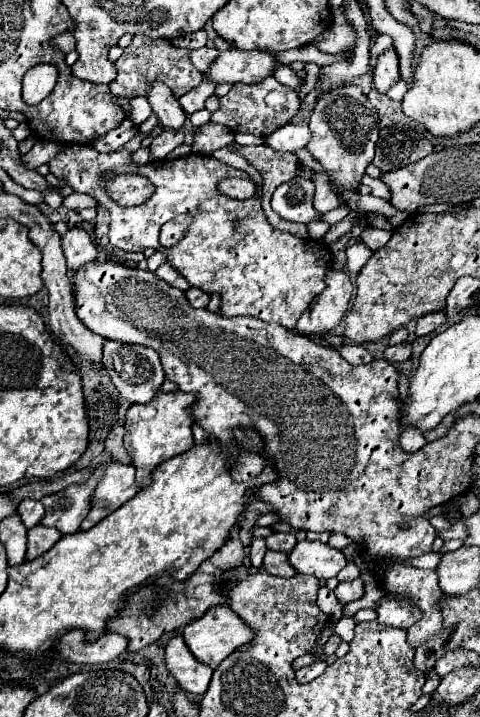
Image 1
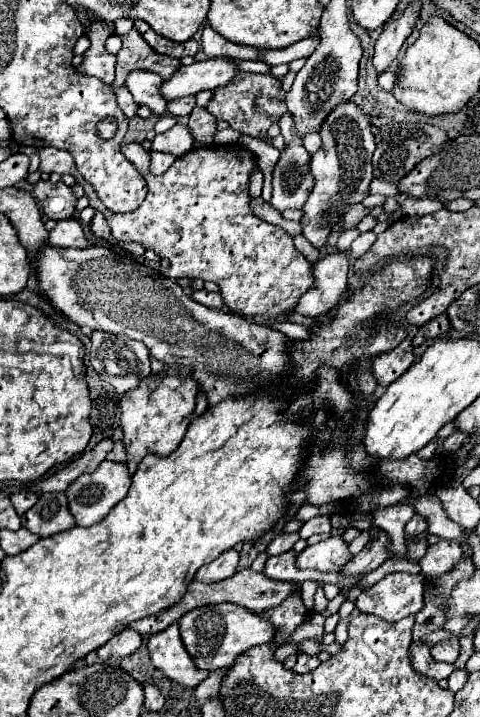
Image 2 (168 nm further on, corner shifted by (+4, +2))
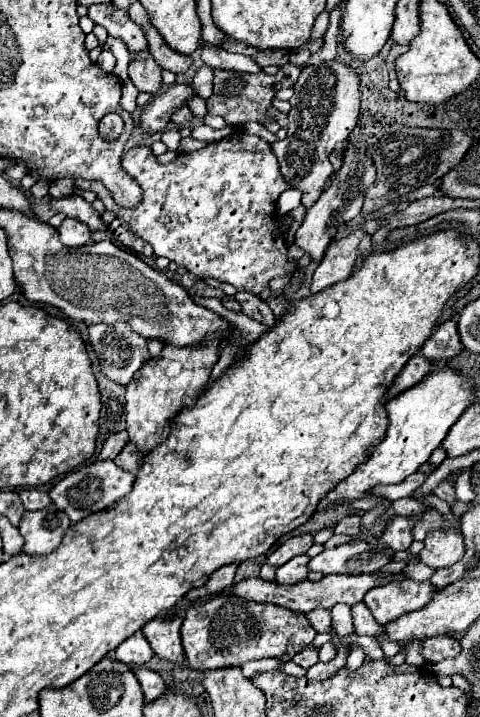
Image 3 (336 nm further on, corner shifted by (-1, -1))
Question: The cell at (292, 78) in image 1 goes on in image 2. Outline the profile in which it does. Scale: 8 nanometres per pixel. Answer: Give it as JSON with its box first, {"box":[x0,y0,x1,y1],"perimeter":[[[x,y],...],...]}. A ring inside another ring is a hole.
{"box":[237,61,271,73],"perimeter":[[[237,61],[241,71],[253,71],[253,73],[271,73],[271,67],[263,61]]]}

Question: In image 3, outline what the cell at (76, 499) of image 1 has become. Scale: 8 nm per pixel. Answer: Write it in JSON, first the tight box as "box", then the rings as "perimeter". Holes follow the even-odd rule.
{"box":[18,504,72,556],"perimeter":[[[54,504],[34,512],[26,510],[18,524],[18,530],[24,538],[22,554],[28,554],[28,556],[50,554],[52,550],[58,548],[70,524],[72,522],[66,520],[66,514],[58,512]]]}

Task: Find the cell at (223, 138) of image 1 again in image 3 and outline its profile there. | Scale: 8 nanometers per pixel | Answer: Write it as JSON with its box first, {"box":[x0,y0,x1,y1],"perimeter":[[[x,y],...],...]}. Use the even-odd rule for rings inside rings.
{"box":[186,96,208,118],"perimeter":[[[192,96],[192,98],[188,98],[188,100],[186,100],[186,106],[192,110],[194,116],[204,118],[204,116],[208,114],[208,112],[206,112],[206,100],[200,98],[200,96]]]}

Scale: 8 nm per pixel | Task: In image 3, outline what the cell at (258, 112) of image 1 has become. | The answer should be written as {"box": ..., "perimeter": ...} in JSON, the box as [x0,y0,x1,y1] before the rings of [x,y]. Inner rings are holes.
{"box":[206,64,302,124],"perimeter":[[[284,64],[274,76],[268,76],[266,72],[258,74],[246,74],[246,72],[234,72],[234,70],[214,70],[214,92],[206,100],[208,112],[222,116],[228,124],[246,124],[246,122],[266,122],[270,120],[266,116],[266,110],[272,106],[272,98],[280,88],[292,88],[298,80],[302,68],[296,64]]]}

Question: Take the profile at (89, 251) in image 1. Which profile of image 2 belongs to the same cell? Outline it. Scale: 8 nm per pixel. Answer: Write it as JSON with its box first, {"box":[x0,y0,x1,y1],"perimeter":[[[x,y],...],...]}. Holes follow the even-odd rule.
{"box":[49,219,87,249],"perimeter":[[[63,219],[57,221],[57,227],[49,233],[49,245],[59,249],[85,249],[87,239],[83,233],[83,227],[77,219]]]}

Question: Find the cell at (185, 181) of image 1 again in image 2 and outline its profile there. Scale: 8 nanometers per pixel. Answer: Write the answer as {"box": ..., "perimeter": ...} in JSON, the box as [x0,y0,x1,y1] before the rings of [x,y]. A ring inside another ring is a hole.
{"box":[39,143,313,317],"perimeter":[[[127,143],[121,147],[121,153],[141,171],[149,185],[147,201],[141,203],[139,209],[131,213],[113,213],[109,211],[99,197],[95,197],[95,189],[81,177],[81,173],[75,167],[75,161],[71,153],[55,147],[39,149],[41,157],[41,171],[43,173],[71,173],[79,185],[83,185],[85,195],[89,197],[89,205],[95,211],[101,211],[109,223],[111,235],[115,241],[121,243],[141,243],[145,249],[153,249],[159,257],[169,261],[169,267],[165,269],[165,277],[177,279],[203,279],[213,281],[221,287],[221,295],[229,311],[239,313],[243,317],[283,317],[291,313],[301,299],[305,291],[313,287],[313,265],[295,249],[293,237],[287,235],[281,227],[269,225],[257,217],[253,217],[249,209],[249,173],[257,167],[255,155],[249,149],[237,147],[237,145],[213,145],[213,147],[201,147],[185,153],[179,157],[163,175],[153,175],[149,171],[149,151],[145,151],[139,143]]]}

